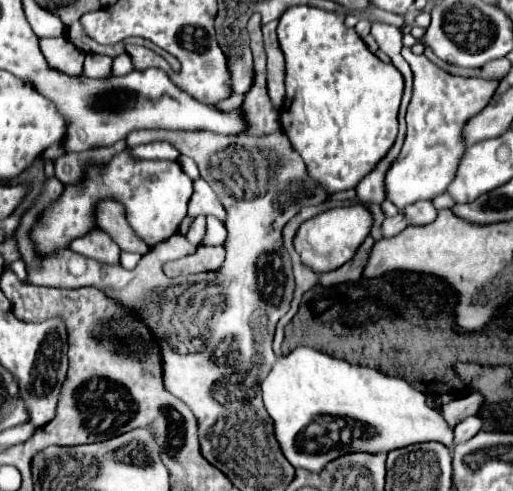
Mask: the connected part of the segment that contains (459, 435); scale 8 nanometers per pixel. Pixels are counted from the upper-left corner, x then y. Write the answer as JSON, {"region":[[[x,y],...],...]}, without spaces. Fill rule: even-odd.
{"region":[[[470,416],[466,418],[464,422],[460,422],[456,428],[454,428],[454,444],[460,444],[460,442],[466,442],[468,438],[476,436],[482,428],[482,420],[478,416]]]}

